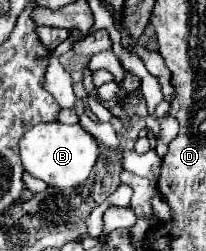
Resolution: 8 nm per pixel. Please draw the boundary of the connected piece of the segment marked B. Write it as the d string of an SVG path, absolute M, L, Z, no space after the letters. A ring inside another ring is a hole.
M49 122L49 124L37 124L33 126L19 142L19 152L25 170L47 182L55 188L79 188L89 178L97 158L99 158L99 144L97 140L83 130L81 124L61 124L61 122Z

